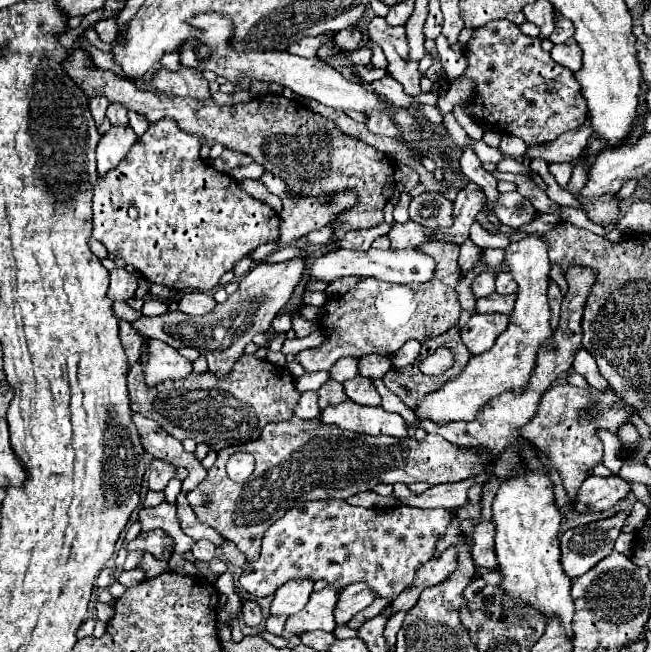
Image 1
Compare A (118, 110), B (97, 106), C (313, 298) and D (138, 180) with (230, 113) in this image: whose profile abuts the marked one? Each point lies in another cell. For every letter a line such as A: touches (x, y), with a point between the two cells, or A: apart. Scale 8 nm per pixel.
A: touches (120, 104)
B: touches (101, 94)
C: apart
D: touches (178, 125)

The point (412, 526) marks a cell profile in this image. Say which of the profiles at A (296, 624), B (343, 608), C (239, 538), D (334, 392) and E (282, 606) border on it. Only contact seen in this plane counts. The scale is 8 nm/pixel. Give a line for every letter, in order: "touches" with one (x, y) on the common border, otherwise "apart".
A: touches (335, 587)
B: touches (366, 584)
C: touches (285, 514)
D: apart
E: touches (290, 579)

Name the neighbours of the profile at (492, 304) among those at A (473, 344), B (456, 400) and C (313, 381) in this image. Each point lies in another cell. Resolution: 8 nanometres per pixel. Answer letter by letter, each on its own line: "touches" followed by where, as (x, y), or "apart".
A: touches (492, 312)
B: touches (513, 305)
C: apart

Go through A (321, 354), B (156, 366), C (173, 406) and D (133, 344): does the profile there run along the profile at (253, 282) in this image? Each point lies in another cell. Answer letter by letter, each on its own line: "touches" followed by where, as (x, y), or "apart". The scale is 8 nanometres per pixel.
A: apart
B: touches (162, 342)
C: touches (228, 371)
D: touches (138, 331)

